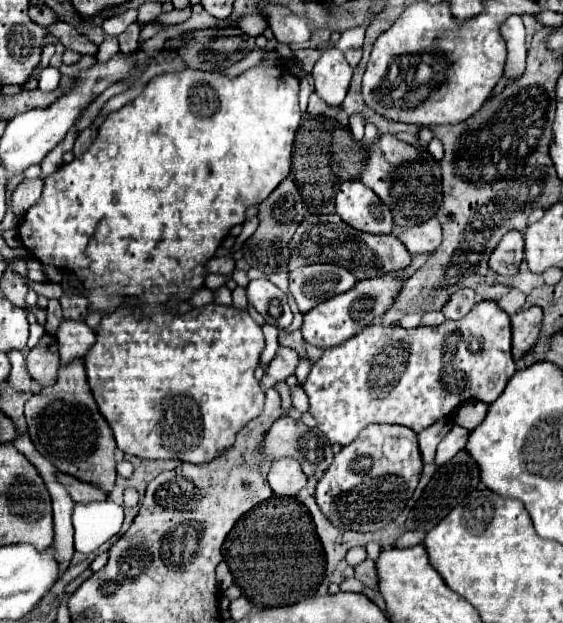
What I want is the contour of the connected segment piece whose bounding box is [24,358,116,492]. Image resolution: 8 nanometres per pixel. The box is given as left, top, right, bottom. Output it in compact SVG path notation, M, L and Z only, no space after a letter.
M74 358L70 364L62 364L58 368L56 384L42 388L40 394L34 394L26 402L24 412L30 440L44 458L48 458L64 474L92 482L106 492L112 490L116 480L116 442L112 428L92 398L82 358Z

